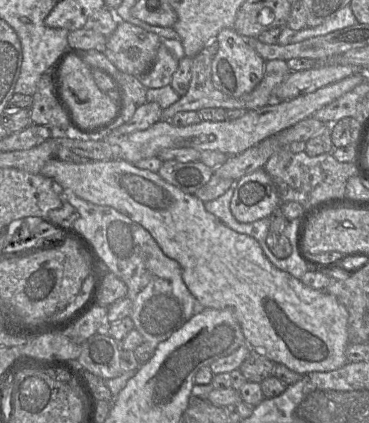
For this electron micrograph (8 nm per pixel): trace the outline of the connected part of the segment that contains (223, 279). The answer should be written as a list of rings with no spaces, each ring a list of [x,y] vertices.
[[[52,158],[45,163],[40,170],[40,174],[51,178],[58,184],[58,189],[68,189],[78,197],[89,201],[93,204],[112,207],[124,215],[128,216],[132,221],[144,227],[157,242],[163,253],[169,258],[175,260],[182,269],[182,278],[189,291],[198,300],[199,307],[214,308],[214,309],[232,309],[233,313],[242,329],[246,343],[252,350],[262,352],[269,360],[274,363],[280,363],[295,371],[302,376],[311,372],[329,372],[341,368],[347,363],[346,348],[348,342],[348,311],[346,307],[338,301],[338,299],[329,294],[327,291],[318,291],[306,286],[301,280],[293,277],[291,274],[282,271],[275,267],[269,259],[265,256],[260,244],[256,239],[246,234],[238,233],[227,225],[225,225],[218,217],[209,213],[199,198],[195,194],[185,193],[179,188],[166,182],[158,173],[140,169],[134,163],[122,159],[115,159],[110,161],[92,161],[87,163],[69,163]]]

